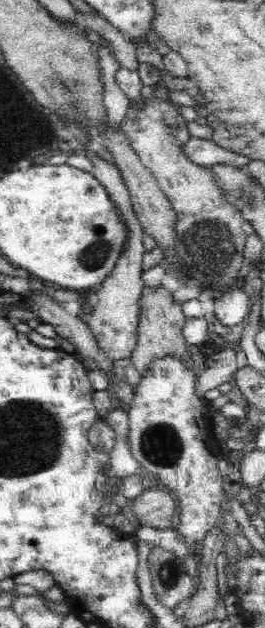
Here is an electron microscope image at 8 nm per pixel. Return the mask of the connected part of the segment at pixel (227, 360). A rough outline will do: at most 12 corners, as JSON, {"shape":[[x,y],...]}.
{"shape":[[232,348],[217,349],[197,377],[195,394],[229,382],[240,367]]}

